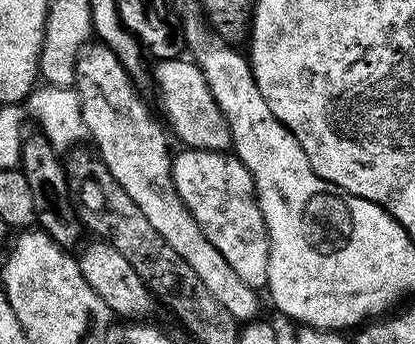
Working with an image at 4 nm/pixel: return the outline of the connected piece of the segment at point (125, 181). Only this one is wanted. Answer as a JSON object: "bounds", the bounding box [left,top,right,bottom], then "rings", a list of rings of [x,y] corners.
{"bounds":[74,42,262,322],"rings":[[[101,42],[87,44],[74,62],[74,83],[89,139],[94,139],[96,155],[108,166],[112,178],[124,186],[124,194],[140,206],[144,218],[152,222],[160,238],[164,238],[180,259],[196,270],[196,278],[208,286],[208,291],[232,313],[232,318],[239,322],[257,321],[262,304],[253,286],[246,281],[249,279],[243,273],[228,266],[228,258],[224,258],[224,254],[208,242],[204,230],[200,230],[186,209],[186,203],[174,185],[171,141],[167,129],[157,115],[154,117],[150,113],[149,106],[142,101],[134,80],[121,65],[120,59]]]}

